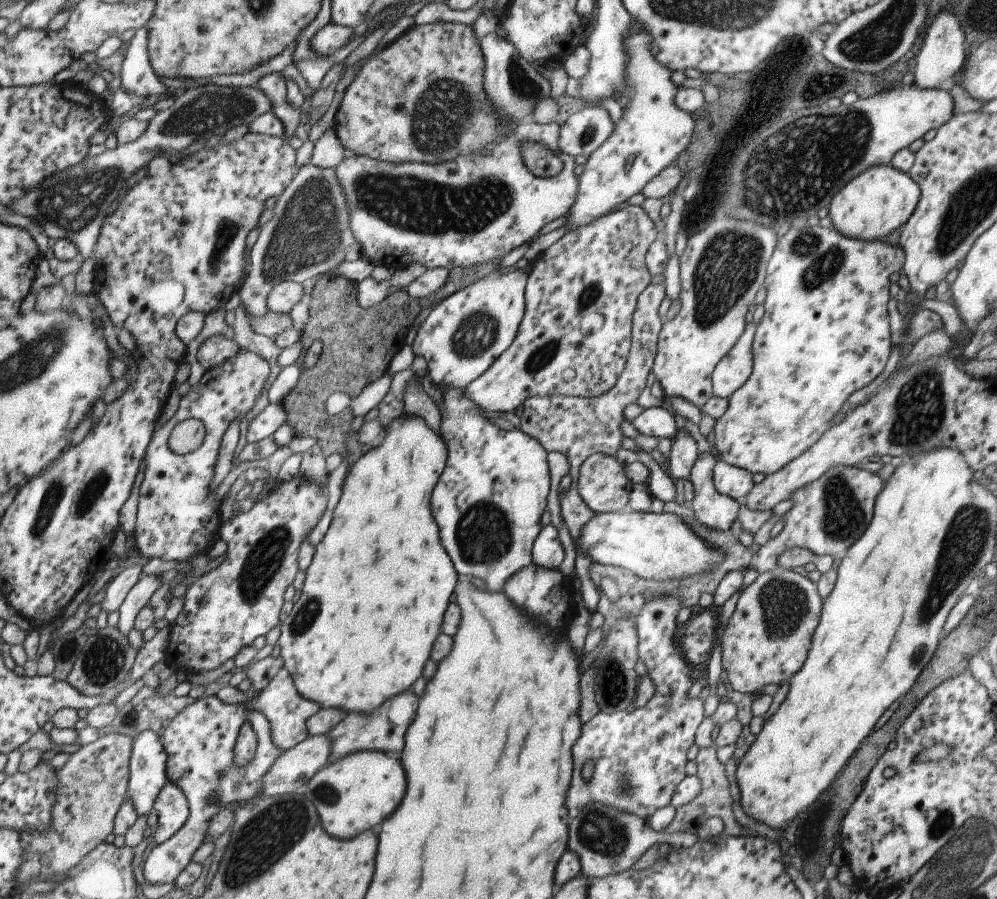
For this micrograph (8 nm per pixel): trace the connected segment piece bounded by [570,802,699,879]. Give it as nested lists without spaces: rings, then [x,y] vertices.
[[[596,802],[583,807],[570,826],[570,849],[576,851],[581,860],[581,874],[590,879],[604,878],[632,868],[652,845],[668,844],[687,848],[697,841],[697,834],[657,831],[651,827],[648,820]]]

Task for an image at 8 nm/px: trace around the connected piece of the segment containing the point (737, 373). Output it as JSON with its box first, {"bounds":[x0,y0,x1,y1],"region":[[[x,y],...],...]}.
{"bounds":[711,324,757,399],"region":[[[746,324],[734,346],[720,359],[711,374],[713,394],[729,399],[740,388],[753,369],[752,345],[757,325]]]}

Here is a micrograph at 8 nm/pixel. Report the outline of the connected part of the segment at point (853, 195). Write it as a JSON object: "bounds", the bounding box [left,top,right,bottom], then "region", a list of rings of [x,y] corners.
{"bounds":[828,164,921,241],"region":[[[890,164],[878,165],[865,170],[841,188],[831,200],[828,215],[837,232],[844,236],[881,241],[888,239],[908,222],[920,197],[921,188],[909,173],[900,172]]]}

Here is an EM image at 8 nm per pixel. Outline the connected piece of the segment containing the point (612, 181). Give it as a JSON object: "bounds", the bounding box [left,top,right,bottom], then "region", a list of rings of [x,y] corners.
{"bounds":[565,20,694,232],"region":[[[634,20],[633,30],[627,32],[623,40],[626,56],[629,57],[625,66],[625,96],[630,98],[623,109],[620,121],[616,123],[612,134],[601,144],[585,163],[584,170],[577,175],[577,195],[566,215],[565,226],[568,232],[585,227],[597,218],[616,210],[634,194],[645,188],[656,175],[668,168],[682,150],[690,144],[694,132],[694,117],[689,112],[684,112],[676,103],[675,96],[679,89],[670,79],[672,71],[663,65],[653,53],[651,43],[653,36],[643,27],[640,21]]]}

